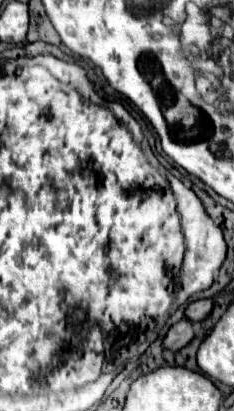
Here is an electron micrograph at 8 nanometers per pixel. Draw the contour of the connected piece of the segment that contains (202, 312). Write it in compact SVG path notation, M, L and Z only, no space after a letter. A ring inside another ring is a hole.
M197 300L197 302L191 302L189 308L187 308L187 312L185 312L185 316L189 320L193 320L193 322L201 322L201 320L205 320L211 314L213 306L215 306L213 300Z

